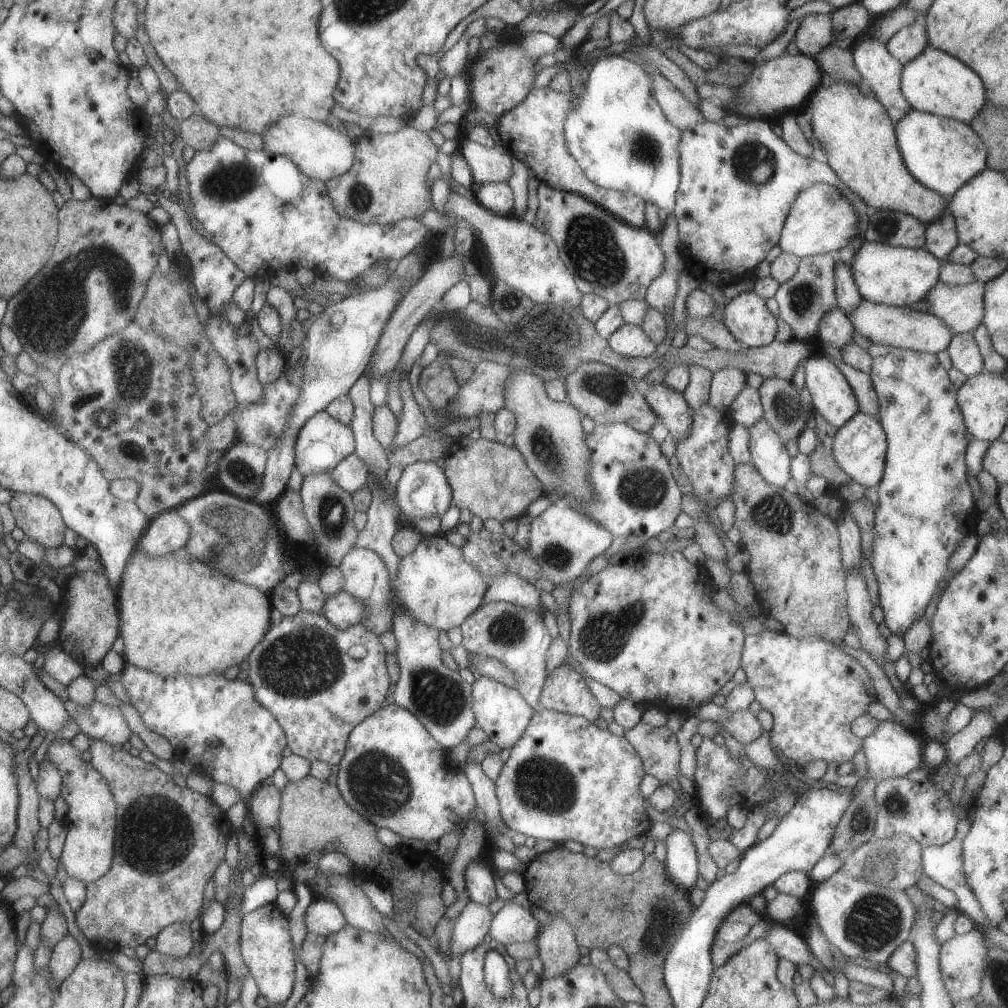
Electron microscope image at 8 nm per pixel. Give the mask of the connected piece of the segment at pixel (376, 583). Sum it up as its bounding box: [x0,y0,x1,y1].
[337,547,394,637]

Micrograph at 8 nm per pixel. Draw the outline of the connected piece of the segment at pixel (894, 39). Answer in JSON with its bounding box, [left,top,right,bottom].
[885,20,927,66]

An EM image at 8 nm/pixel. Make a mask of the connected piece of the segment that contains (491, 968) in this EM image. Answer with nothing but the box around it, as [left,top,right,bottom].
[485,951,513,1000]

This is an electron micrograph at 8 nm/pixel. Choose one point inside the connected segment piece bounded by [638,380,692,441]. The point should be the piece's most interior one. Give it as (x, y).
(669, 406)

